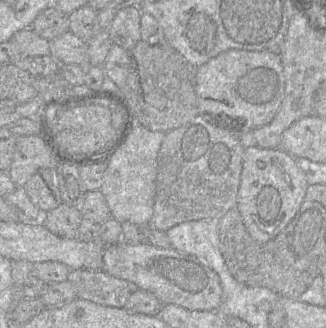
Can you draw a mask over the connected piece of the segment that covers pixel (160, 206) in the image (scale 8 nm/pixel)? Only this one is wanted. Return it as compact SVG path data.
M198 115L183 126L165 133L157 157L154 211L149 222L151 229L166 232L173 226L201 219L221 219L237 204L245 148L238 134L215 121Z

